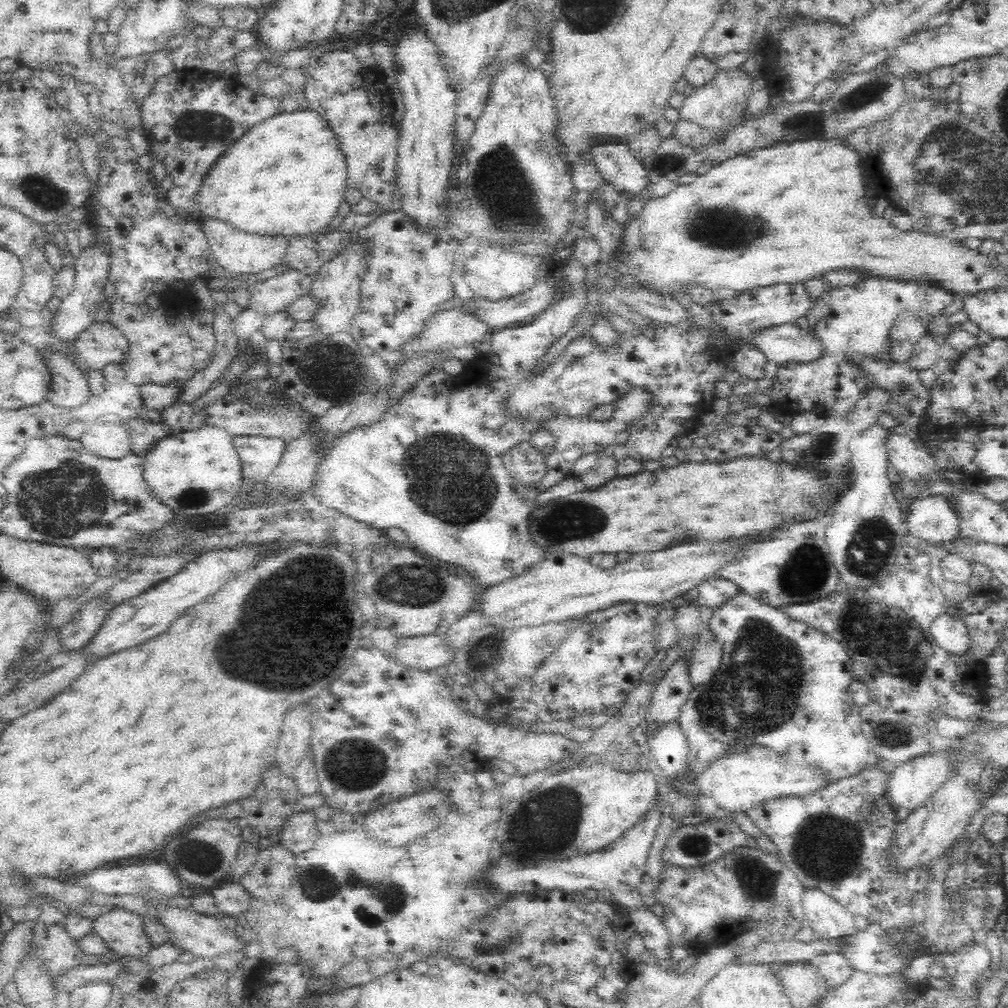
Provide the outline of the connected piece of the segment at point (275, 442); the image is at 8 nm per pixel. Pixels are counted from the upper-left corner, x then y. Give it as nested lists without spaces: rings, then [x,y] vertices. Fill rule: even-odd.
[[[233,435],[230,439],[247,483],[264,481],[285,451],[284,443],[276,437]]]

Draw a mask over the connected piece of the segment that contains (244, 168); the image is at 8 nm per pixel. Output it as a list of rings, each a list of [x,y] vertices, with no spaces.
[[[292,99],[291,103],[279,116],[274,116],[256,124],[255,127],[252,127],[248,132],[244,133],[244,136],[241,136],[230,148],[227,148],[223,154],[216,159],[216,162],[212,164],[212,168],[210,168],[208,172],[205,173],[204,178],[202,178],[197,191],[193,193],[193,202],[197,207],[196,213],[200,220],[214,218],[225,222],[232,228],[250,234],[284,236],[289,238],[294,235],[302,236],[319,231],[340,216],[348,213],[346,204],[350,199],[352,191],[347,185],[347,180],[345,154],[340,150],[340,145],[335,137],[335,133],[332,132],[327,121],[320,117],[316,112],[309,110],[307,107]]]

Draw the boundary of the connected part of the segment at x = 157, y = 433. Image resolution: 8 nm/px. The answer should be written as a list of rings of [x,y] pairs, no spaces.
[[[134,417],[122,421],[125,429],[128,431],[128,436],[131,440],[130,453],[134,456],[142,456],[151,449],[158,441],[168,438],[171,434],[186,428],[171,428],[160,419],[154,421],[148,417]]]

